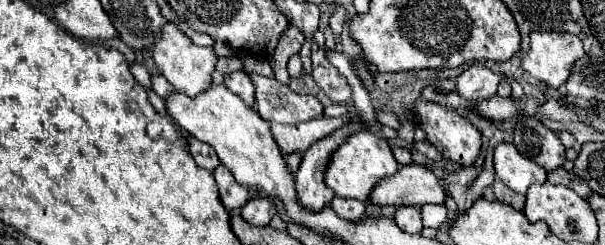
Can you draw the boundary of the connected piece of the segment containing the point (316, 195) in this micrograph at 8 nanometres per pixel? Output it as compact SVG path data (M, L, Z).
M355 115L347 125L339 127L331 135L313 143L303 153L303 161L299 165L299 171L295 173L295 187L297 187L299 203L305 209L321 211L325 205L331 203L335 193L333 193L333 189L329 189L325 185L325 171L331 161L331 155L343 141L347 141L347 137L351 137L359 131L367 131L367 129L369 127L361 121L361 117Z

